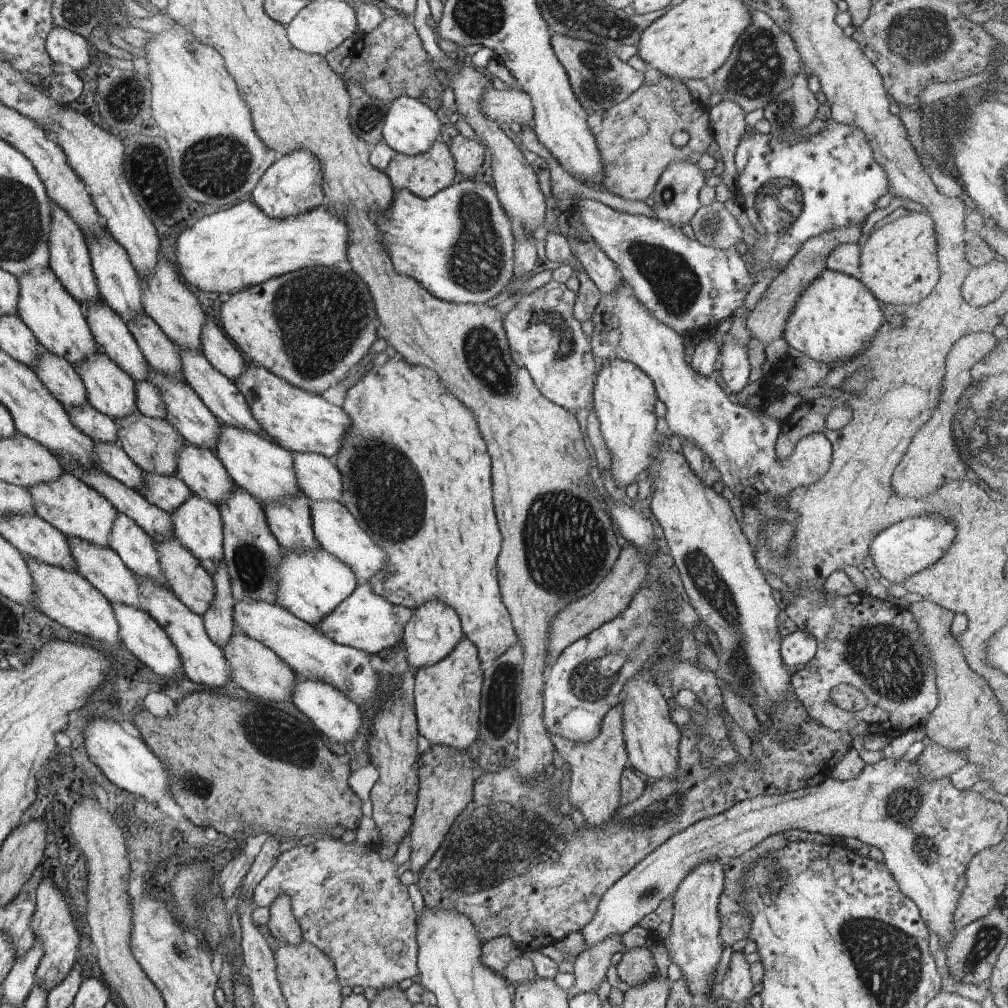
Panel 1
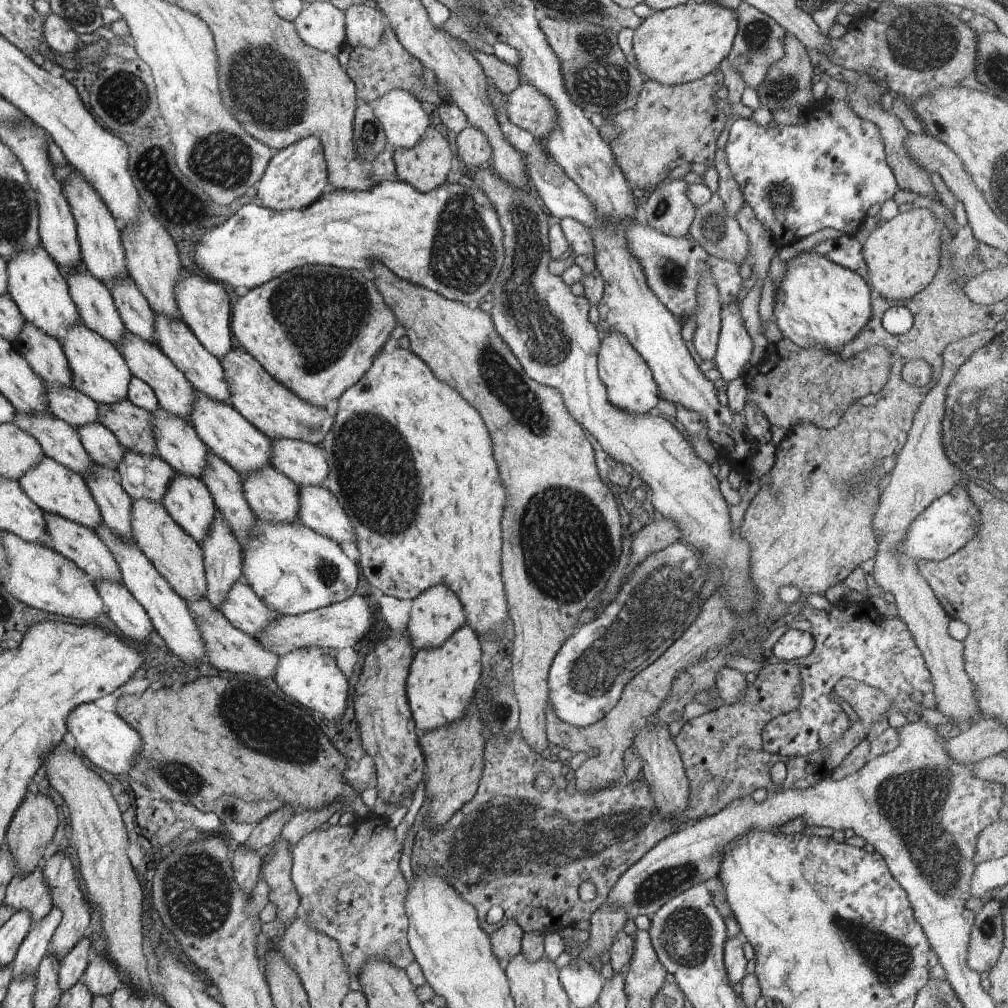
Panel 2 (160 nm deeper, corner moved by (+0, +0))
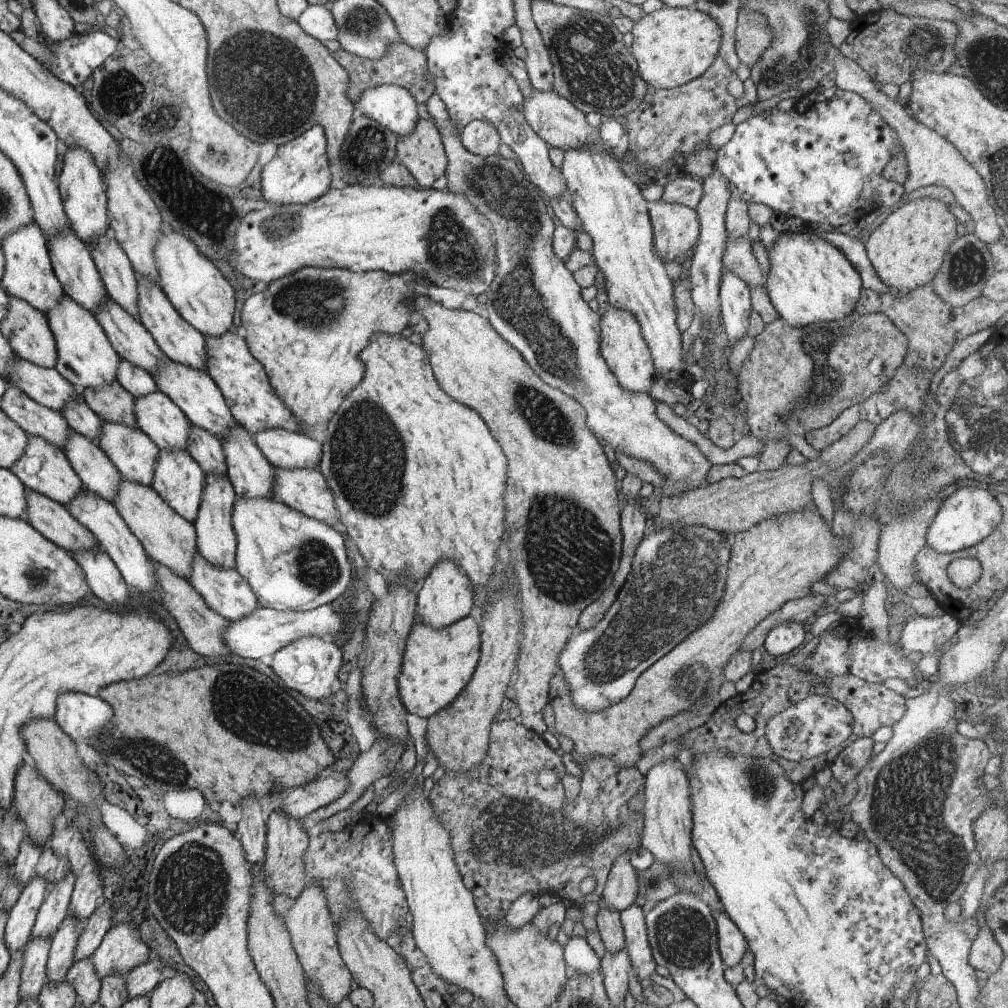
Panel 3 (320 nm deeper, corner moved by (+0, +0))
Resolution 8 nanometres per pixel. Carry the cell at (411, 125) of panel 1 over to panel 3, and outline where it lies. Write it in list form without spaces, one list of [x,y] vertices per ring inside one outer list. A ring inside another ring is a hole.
[[[398,85],[364,89],[353,102],[355,111],[394,131],[398,137],[410,134],[420,120],[418,104],[411,92]]]

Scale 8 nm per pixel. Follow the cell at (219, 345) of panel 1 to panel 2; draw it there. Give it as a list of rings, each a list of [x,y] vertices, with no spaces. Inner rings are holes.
[[[186,272],[175,284],[175,299],[182,320],[191,327],[192,332],[205,347],[220,361],[231,351],[232,331],[230,330],[230,298],[222,283],[210,280],[208,276]]]

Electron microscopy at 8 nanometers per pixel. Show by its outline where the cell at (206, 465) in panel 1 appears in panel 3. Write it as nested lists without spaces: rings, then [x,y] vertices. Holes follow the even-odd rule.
[[[160,390],[139,396],[135,401],[136,426],[140,427],[159,450],[185,450],[190,441],[191,422],[184,411]]]

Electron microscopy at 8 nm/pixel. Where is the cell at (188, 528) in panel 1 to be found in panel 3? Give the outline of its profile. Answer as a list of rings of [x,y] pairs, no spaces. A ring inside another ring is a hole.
[[[159,450],[151,486],[178,514],[194,524],[199,514],[203,490],[206,488],[206,474],[203,467],[191,457],[187,450]]]

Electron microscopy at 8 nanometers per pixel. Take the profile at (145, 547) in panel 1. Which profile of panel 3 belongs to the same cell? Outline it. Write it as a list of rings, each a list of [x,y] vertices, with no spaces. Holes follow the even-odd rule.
[[[70,429],[68,438],[63,446],[63,451],[68,457],[74,472],[81,478],[83,487],[114,504],[113,500],[119,487],[121,474],[106,456],[106,453],[97,445],[96,441],[89,439],[87,436],[82,436],[82,434],[74,429]]]

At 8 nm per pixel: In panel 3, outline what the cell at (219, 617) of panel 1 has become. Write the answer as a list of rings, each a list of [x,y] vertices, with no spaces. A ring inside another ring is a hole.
[[[227,473],[206,474],[206,488],[203,490],[199,514],[194,522],[198,538],[198,550],[213,565],[224,567],[225,569],[235,568],[237,540],[231,516],[237,499]]]

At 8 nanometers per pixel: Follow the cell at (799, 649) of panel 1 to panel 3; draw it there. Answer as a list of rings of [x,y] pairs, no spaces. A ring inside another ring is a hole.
[[[799,622],[780,623],[770,630],[762,648],[774,657],[785,658],[797,652],[804,645],[805,629]]]

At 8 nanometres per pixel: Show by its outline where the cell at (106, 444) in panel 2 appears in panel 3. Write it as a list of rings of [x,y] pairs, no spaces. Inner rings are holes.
[[[82,395],[72,399],[63,406],[61,415],[66,419],[70,429],[96,441],[101,433],[101,418],[87,405]]]

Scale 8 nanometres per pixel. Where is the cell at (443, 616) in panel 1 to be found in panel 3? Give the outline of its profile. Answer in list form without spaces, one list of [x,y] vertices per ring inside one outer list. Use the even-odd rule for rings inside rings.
[[[452,559],[439,560],[429,570],[417,590],[417,613],[420,616],[420,621],[437,629],[448,626],[470,614],[474,596],[471,580],[466,571]]]

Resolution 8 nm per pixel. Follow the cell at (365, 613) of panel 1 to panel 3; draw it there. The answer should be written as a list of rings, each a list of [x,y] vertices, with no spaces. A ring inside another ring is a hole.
[[[260,604],[242,618],[227,622],[227,629],[223,630],[223,641],[234,654],[242,658],[264,658],[272,656],[277,650],[288,646],[294,639],[309,636],[320,637],[326,641],[332,640],[334,634],[342,628],[340,616],[331,605],[324,605],[309,611],[281,611],[266,608]]]

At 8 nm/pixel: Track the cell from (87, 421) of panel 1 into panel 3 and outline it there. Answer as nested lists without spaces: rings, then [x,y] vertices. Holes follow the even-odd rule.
[[[17,355],[14,360],[9,368],[9,380],[38,404],[61,412],[65,404],[82,395],[56,367],[46,368]]]

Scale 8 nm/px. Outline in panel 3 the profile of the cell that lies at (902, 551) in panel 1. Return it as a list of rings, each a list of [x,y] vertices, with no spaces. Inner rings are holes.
[[[963,487],[946,495],[943,501],[926,535],[926,544],[939,553],[953,553],[983,541],[996,530],[1003,517],[1000,503],[986,488]]]

